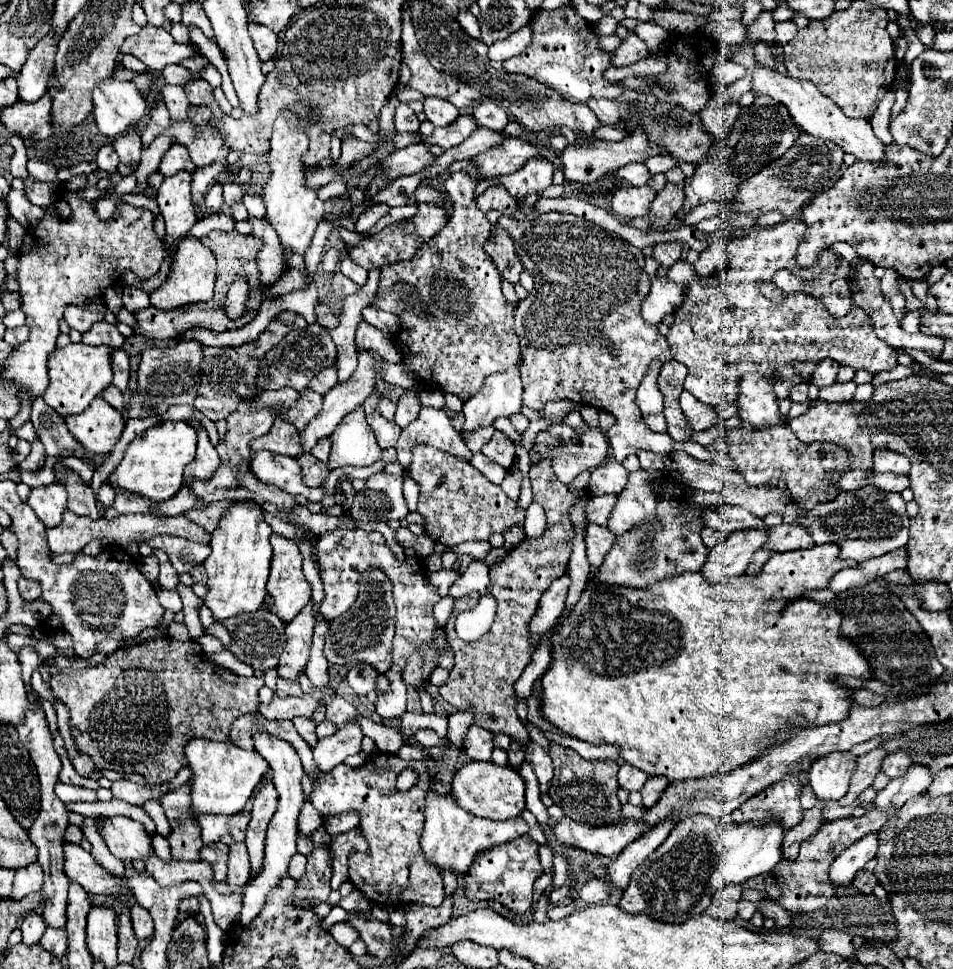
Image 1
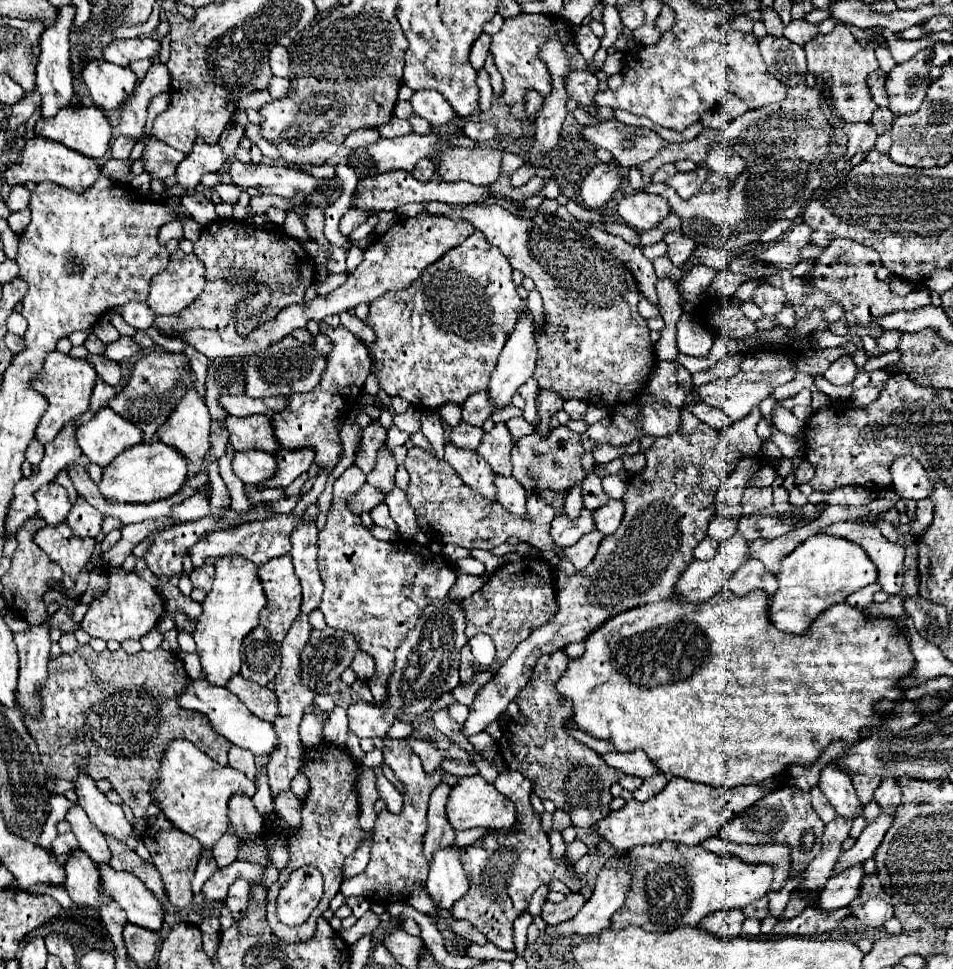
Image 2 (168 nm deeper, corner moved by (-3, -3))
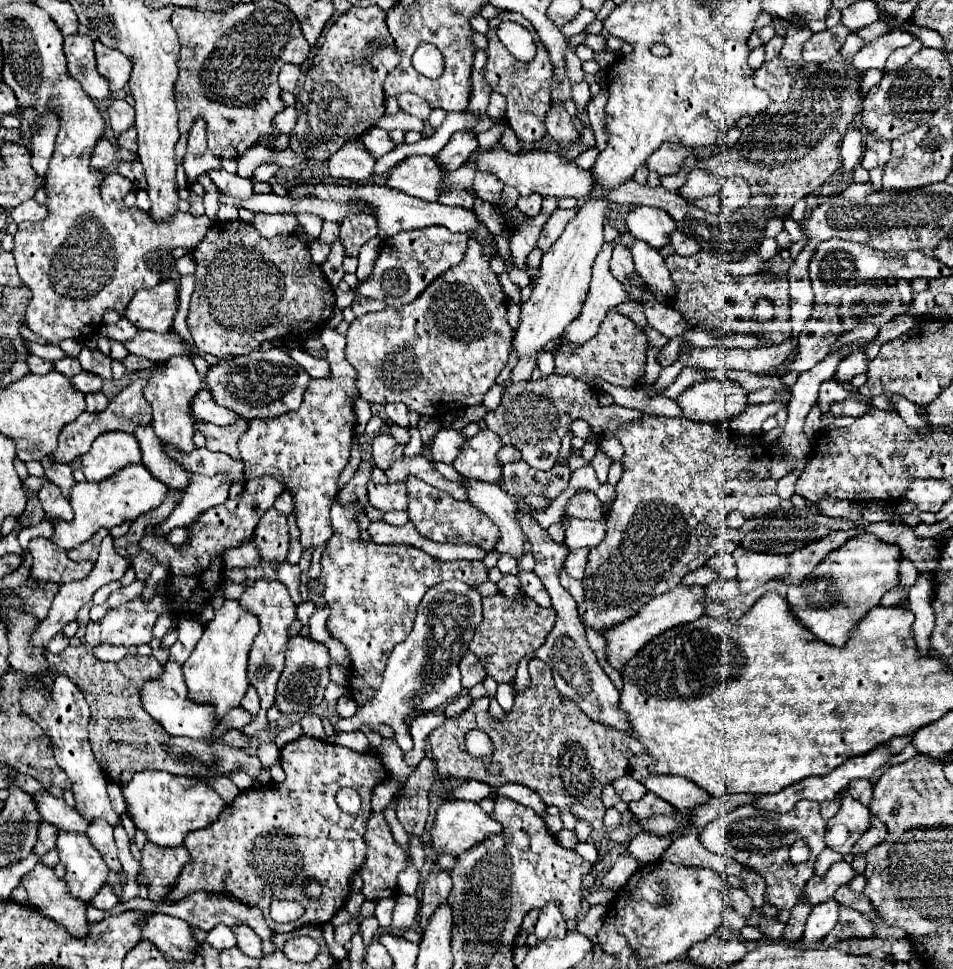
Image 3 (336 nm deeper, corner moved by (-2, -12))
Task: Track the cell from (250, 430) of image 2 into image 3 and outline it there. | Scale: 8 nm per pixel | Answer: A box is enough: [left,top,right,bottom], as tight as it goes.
[199,420,249,456]

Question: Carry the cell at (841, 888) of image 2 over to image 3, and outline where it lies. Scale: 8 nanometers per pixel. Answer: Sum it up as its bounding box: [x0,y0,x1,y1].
[803,900,841,942]

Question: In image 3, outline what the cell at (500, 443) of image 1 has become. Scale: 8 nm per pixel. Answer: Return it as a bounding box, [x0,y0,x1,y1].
[453,430,503,484]

